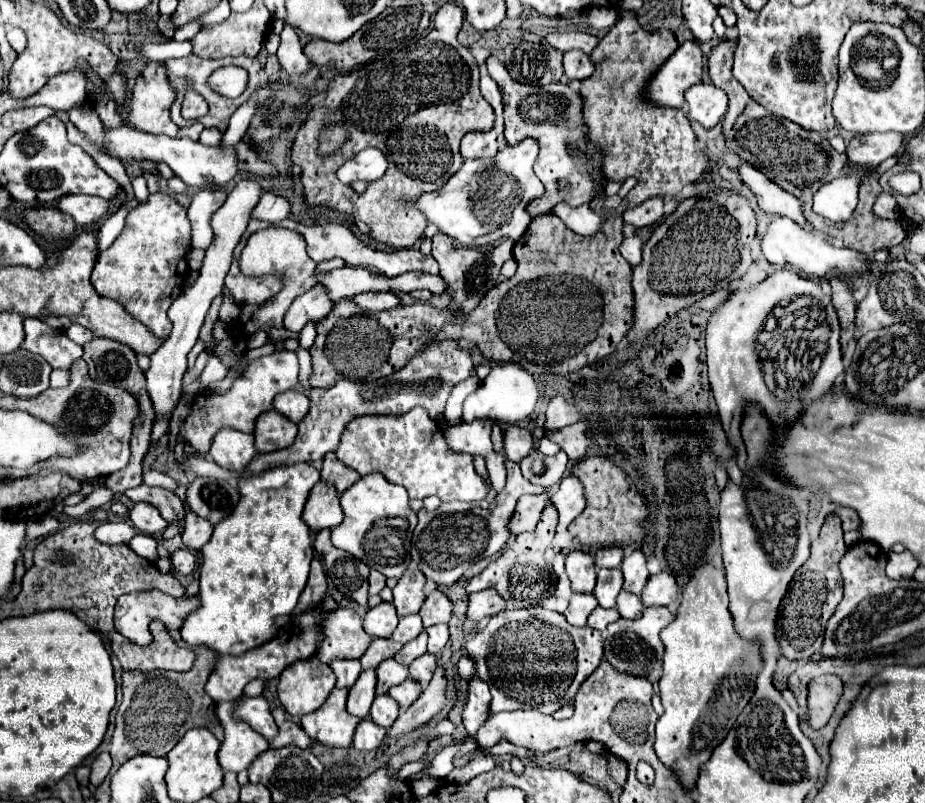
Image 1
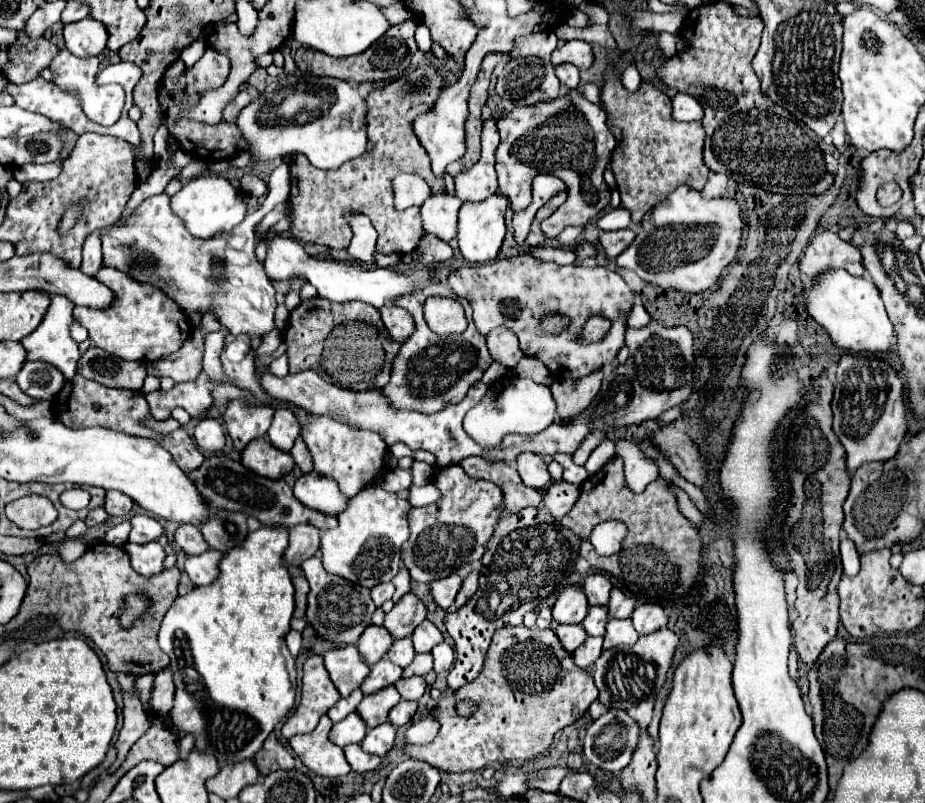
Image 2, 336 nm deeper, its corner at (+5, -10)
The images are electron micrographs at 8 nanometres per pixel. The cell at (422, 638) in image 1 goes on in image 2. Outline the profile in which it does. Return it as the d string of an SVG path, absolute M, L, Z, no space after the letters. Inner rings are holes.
M416 654L414 662L404 668L404 678L410 678L410 676L426 676L428 672L432 670L432 654Z

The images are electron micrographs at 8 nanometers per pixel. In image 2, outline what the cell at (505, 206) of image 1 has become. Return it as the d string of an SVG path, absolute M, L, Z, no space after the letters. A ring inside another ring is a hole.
M494 194L482 202L466 202L462 206L458 218L458 248L468 262L484 264L484 262L492 262L498 256L498 250L506 234L506 226L504 226L506 206L508 206L508 198L502 194Z

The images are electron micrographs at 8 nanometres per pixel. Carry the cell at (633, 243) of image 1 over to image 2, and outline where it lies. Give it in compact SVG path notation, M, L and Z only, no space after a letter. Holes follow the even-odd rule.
M518 254L490 264L464 266L452 272L448 282L456 296L462 296L470 302L474 310L474 324L480 334L488 334L498 326L506 326L518 336L520 350L526 356L540 358L554 376L558 372L558 378L570 376L572 380L580 380L586 374L604 370L614 362L618 350L624 346L626 318L634 304L634 292L614 270L602 266L558 266L554 262L542 262L530 254ZM546 314L568 316L568 328L558 334L548 334L540 326ZM596 314L612 320L610 334L606 334L606 338L598 344L576 342L584 322Z

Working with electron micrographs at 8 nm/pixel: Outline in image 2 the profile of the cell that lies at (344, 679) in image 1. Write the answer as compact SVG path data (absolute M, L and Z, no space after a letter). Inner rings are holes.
M356 690L354 694L350 694L350 698L340 698L338 704L328 712L330 720L332 720L332 722L340 722L340 720L344 720L348 714L352 714L352 712L356 710L356 706L360 704L362 698L364 698L364 694L362 694L360 690Z

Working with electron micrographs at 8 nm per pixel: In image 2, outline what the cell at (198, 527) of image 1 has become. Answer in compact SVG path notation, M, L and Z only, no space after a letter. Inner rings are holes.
M178 526L176 530L176 544L186 552L186 554L202 554L210 546L206 546L206 540L202 538L202 532L198 526Z

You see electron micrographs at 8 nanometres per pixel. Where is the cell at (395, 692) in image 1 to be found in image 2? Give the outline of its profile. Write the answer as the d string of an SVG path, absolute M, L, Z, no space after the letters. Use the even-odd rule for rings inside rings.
M400 700L398 706L394 706L394 708L390 710L390 714L388 714L388 722L390 722L392 726L396 726L396 728L406 726L406 724L412 722L412 718L414 718L414 714L416 714L416 708L418 708L416 702Z

